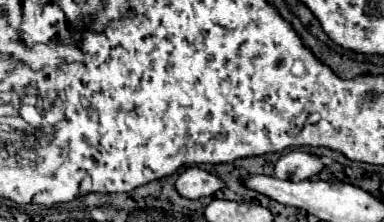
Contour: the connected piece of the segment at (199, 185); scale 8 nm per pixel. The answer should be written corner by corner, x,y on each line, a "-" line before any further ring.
186,167
174,183
176,193
180,197
186,197
186,199
214,195
222,187
224,187
224,181
220,181
216,175
200,169
200,167

